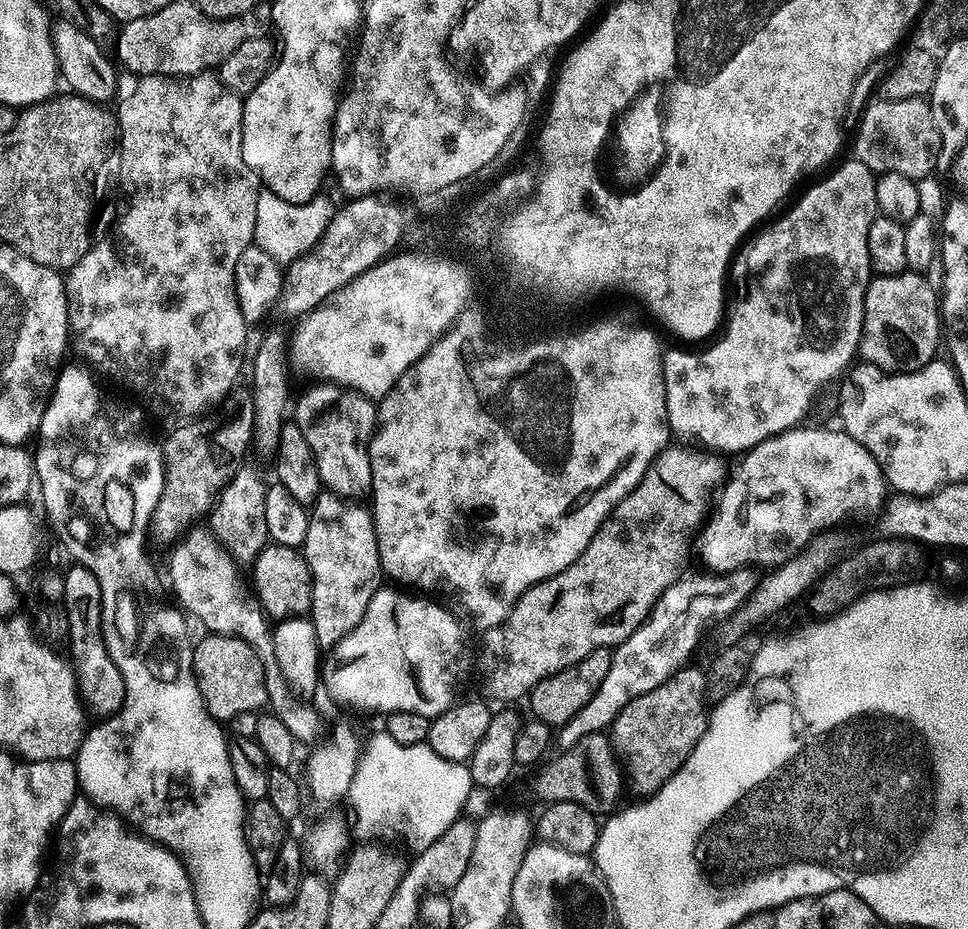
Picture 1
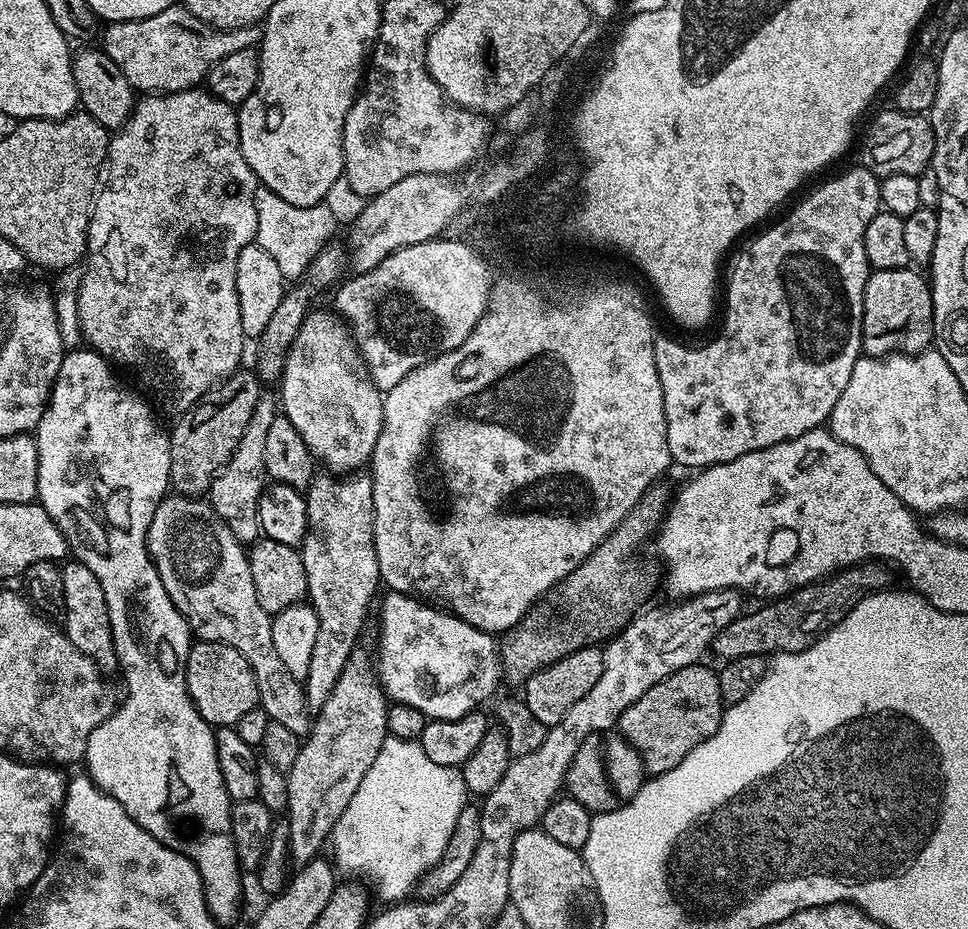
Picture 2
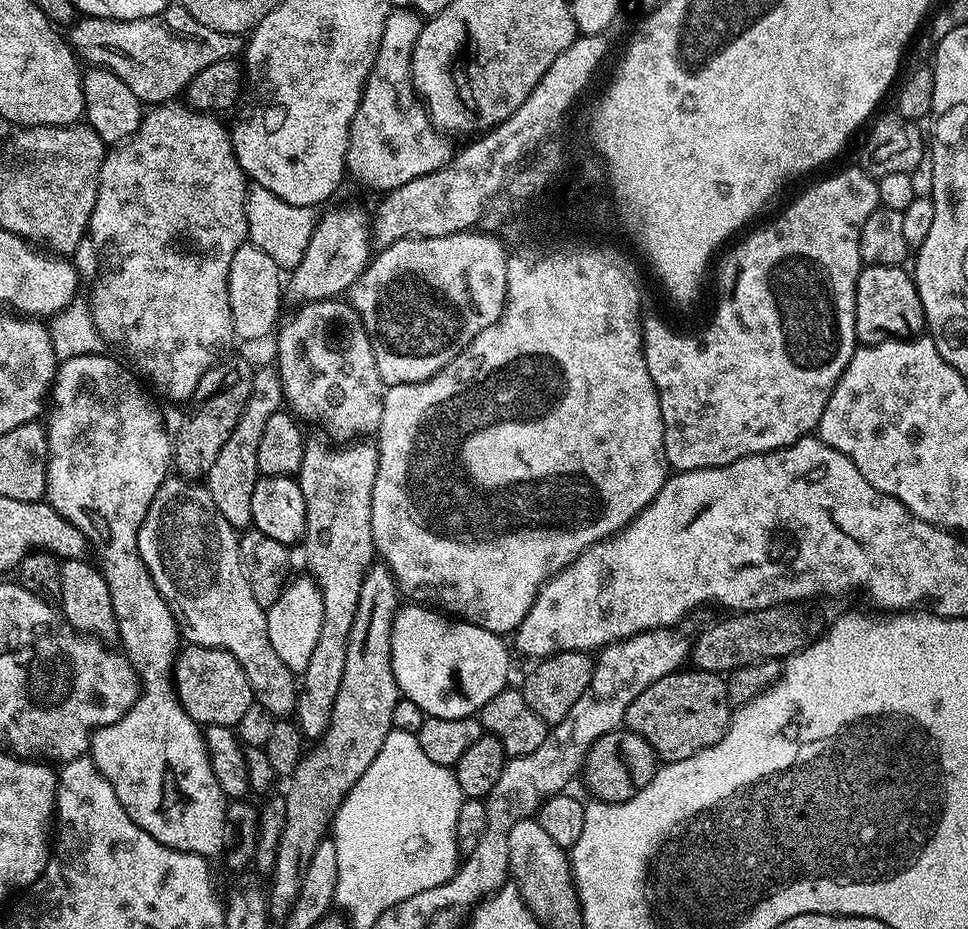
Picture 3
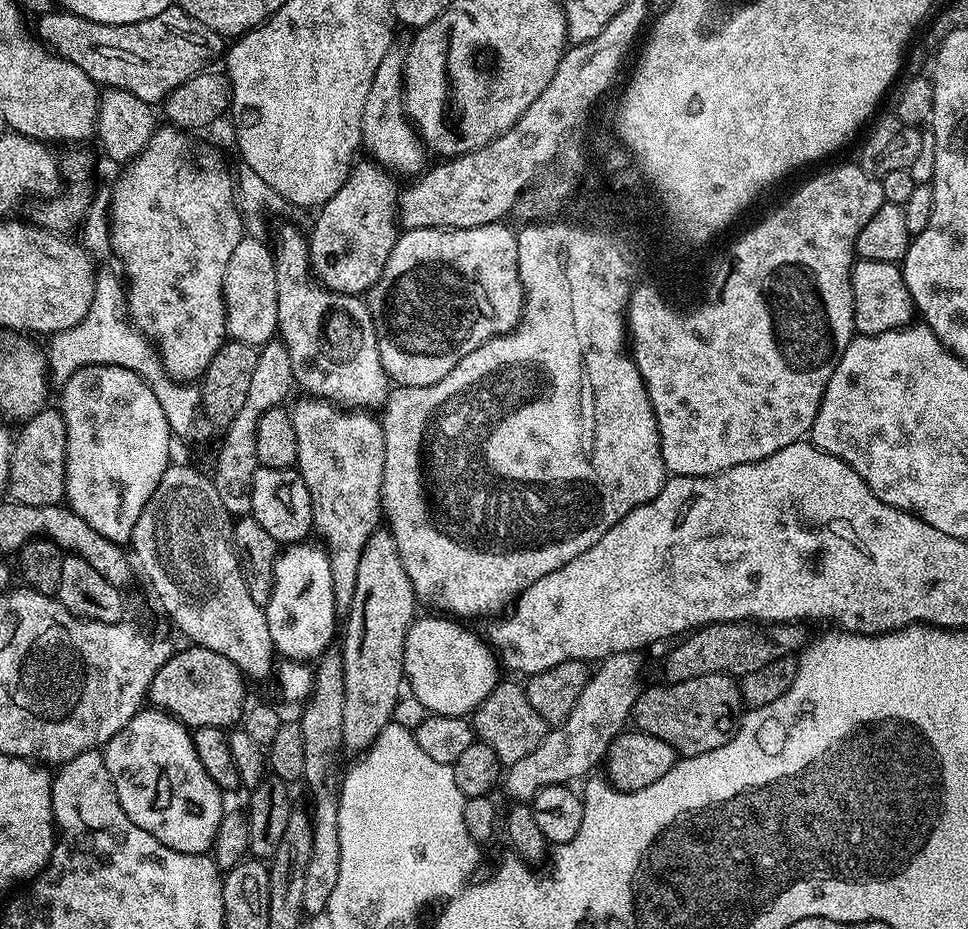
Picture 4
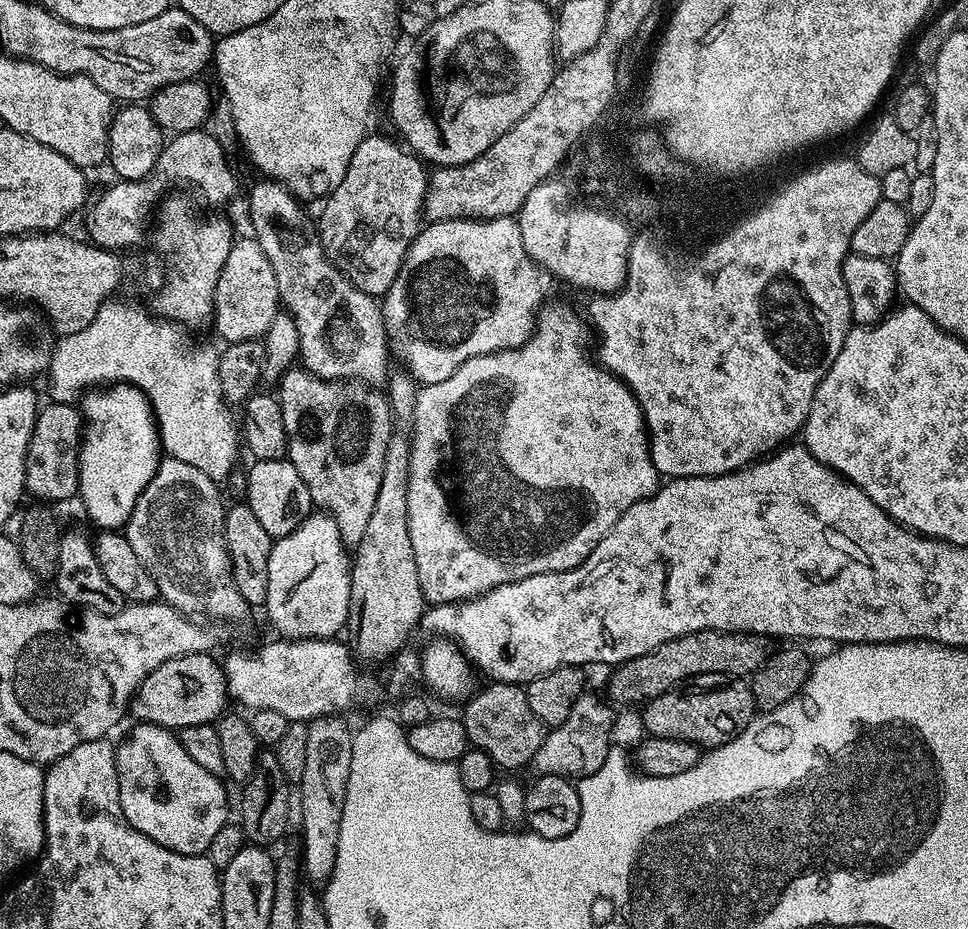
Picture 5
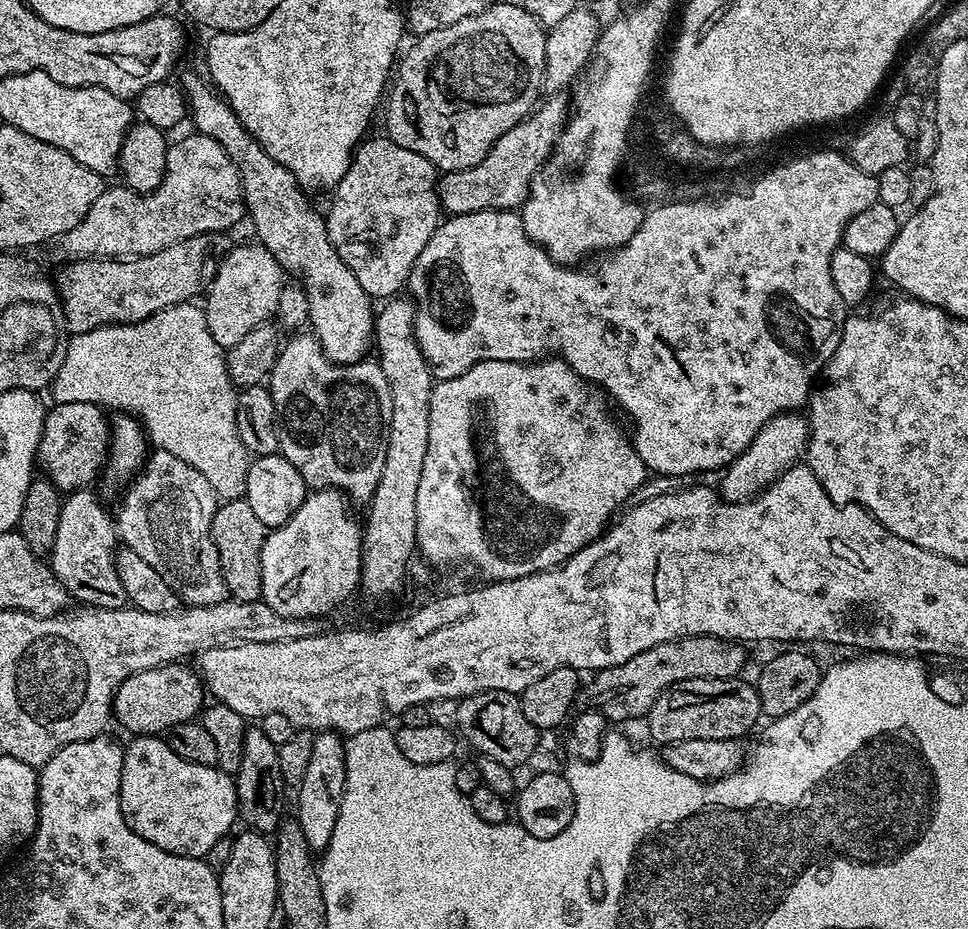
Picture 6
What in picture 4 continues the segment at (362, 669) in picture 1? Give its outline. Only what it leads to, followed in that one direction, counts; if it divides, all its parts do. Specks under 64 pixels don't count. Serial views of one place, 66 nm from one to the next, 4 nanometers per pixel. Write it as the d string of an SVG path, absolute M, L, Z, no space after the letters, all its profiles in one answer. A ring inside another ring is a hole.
M429 615L430 618L419 617L413 621L411 627L408 628L406 642L404 643L404 672L405 679L408 681L409 691L411 695L416 696L420 702L429 710L429 713L433 715L440 716L462 716L467 717L474 712L478 705L480 705L485 698L487 698L490 692L496 688L497 684L500 682L500 677L498 677L498 670L500 671L499 661L496 659L491 647L485 639L480 639L470 630L460 626L459 621L452 618L447 618L444 616Z

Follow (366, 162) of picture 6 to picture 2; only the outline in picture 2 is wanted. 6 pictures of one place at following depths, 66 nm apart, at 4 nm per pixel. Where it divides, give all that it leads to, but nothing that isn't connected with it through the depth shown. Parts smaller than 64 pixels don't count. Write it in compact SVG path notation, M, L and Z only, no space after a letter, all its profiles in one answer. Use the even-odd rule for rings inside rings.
M336 242L326 243L324 248L317 253L308 266L306 271L306 281L308 280L308 284L300 282L295 286L289 287L287 291L285 291L282 302L278 302L278 307L274 309L274 314L270 317L270 322L267 323L266 330L258 338L258 344L260 344L260 361L254 365L254 368L261 381L279 381L282 370L284 369L284 356L288 353L289 348L291 348L292 342L305 316L307 316L310 311L310 305L308 305L308 303L311 302L312 295L314 295L319 288L330 287L329 289L331 289L333 285L345 275L343 272L344 268L346 272L346 252L341 245L340 248L336 245Z

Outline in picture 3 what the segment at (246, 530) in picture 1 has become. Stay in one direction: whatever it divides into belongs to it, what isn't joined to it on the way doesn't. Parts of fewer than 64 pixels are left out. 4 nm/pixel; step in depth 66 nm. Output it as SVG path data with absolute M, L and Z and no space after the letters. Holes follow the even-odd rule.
M275 366L257 367L250 382L250 398L246 398L246 406L238 418L238 426L234 426L230 438L226 438L222 450L218 450L214 466L210 466L210 470L206 473L206 487L210 498L214 498L218 514L222 514L222 518L226 518L226 522L230 522L230 526L234 529L244 530L252 524L252 499L258 479L256 467L258 442L262 442L262 430L266 426L266 421L284 407L280 369Z

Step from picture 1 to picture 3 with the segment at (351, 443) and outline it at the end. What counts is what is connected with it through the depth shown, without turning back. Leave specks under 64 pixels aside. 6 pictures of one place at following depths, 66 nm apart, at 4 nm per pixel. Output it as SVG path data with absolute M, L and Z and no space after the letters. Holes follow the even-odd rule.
M340 298L310 300L299 305L293 312L296 313L288 321L285 319L275 333L274 364L280 369L285 405L301 421L321 424L325 428L323 431L336 442L352 442L357 438L367 437L364 436L367 432L375 433L380 427L386 386L378 374L374 352L360 315L353 310L351 303Z

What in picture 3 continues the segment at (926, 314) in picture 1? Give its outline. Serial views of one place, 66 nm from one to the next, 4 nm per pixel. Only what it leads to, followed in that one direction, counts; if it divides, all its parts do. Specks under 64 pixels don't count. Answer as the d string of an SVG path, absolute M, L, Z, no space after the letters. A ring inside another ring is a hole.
M864 266L860 269L860 277L856 283L856 338L861 345L866 344L881 344L883 340L890 340L893 338L908 338L913 334L920 334L925 331L926 325L924 323L924 311L922 310L922 302L920 295L916 289L916 282L911 271L903 272L905 269L900 266Z

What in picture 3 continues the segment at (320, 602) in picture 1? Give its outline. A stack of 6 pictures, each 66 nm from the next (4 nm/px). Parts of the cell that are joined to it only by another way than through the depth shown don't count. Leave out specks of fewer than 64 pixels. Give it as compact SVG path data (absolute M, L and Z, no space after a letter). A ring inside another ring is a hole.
M309 435L305 439L298 473L302 498L306 498L302 549L308 555L307 571L322 594L322 634L314 646L310 666L302 674L294 713L300 733L312 742L319 740L330 726L338 686L342 686L342 670L346 670L346 646L350 626L354 626L354 613L358 610L358 593L362 591L362 578L366 578L372 567L376 551L370 518L374 478L378 474L375 443L348 442L337 446L320 436Z

